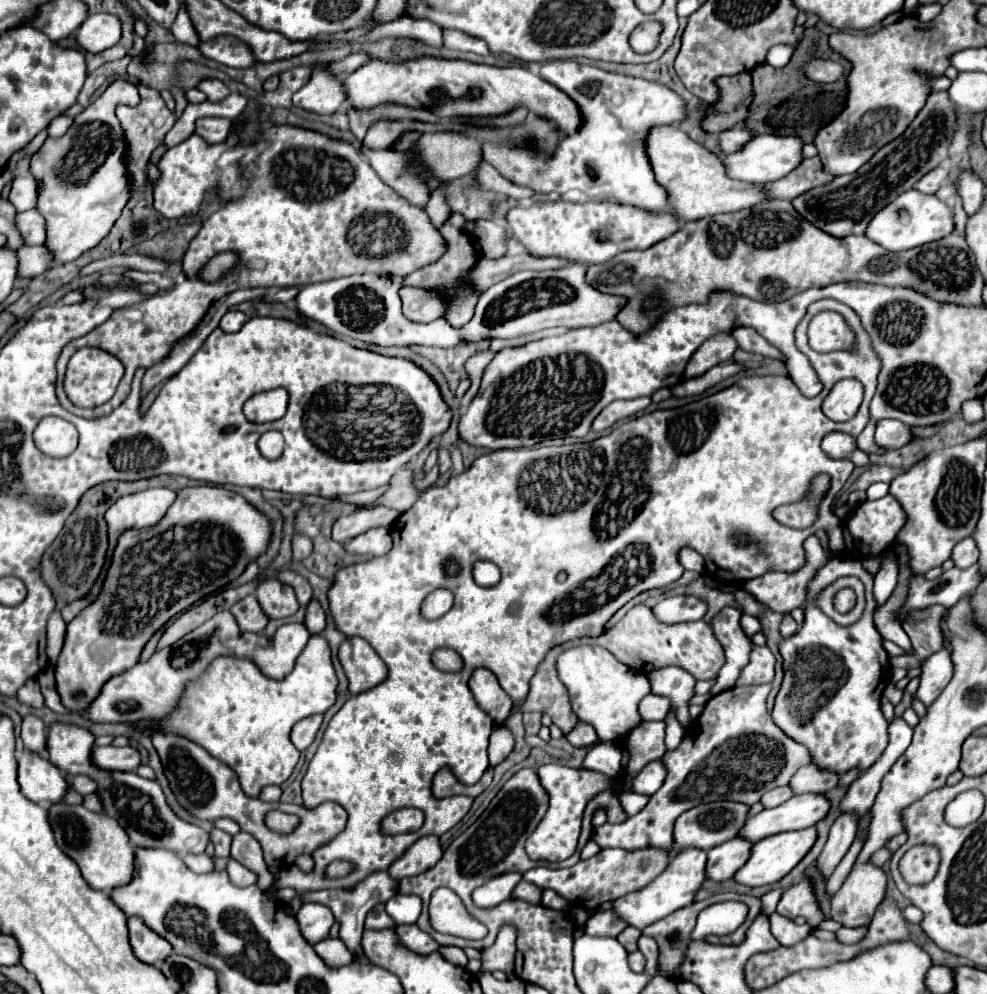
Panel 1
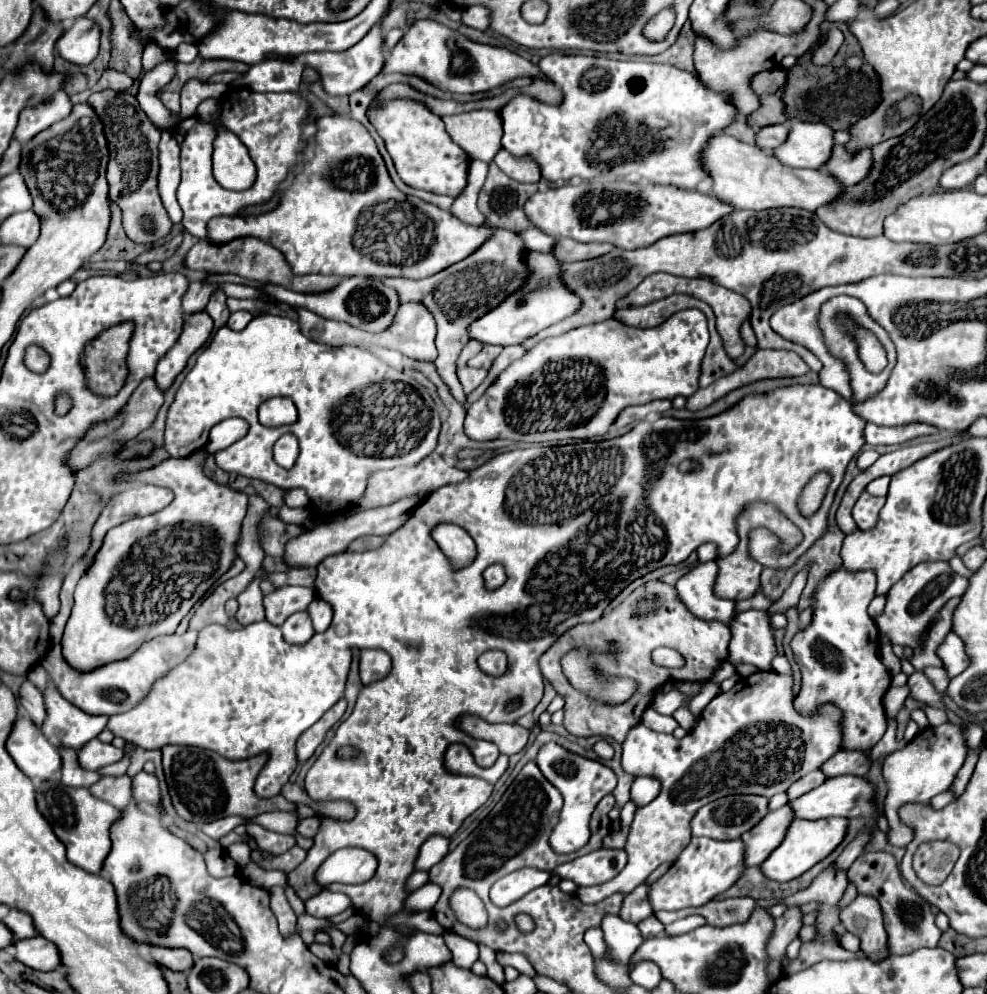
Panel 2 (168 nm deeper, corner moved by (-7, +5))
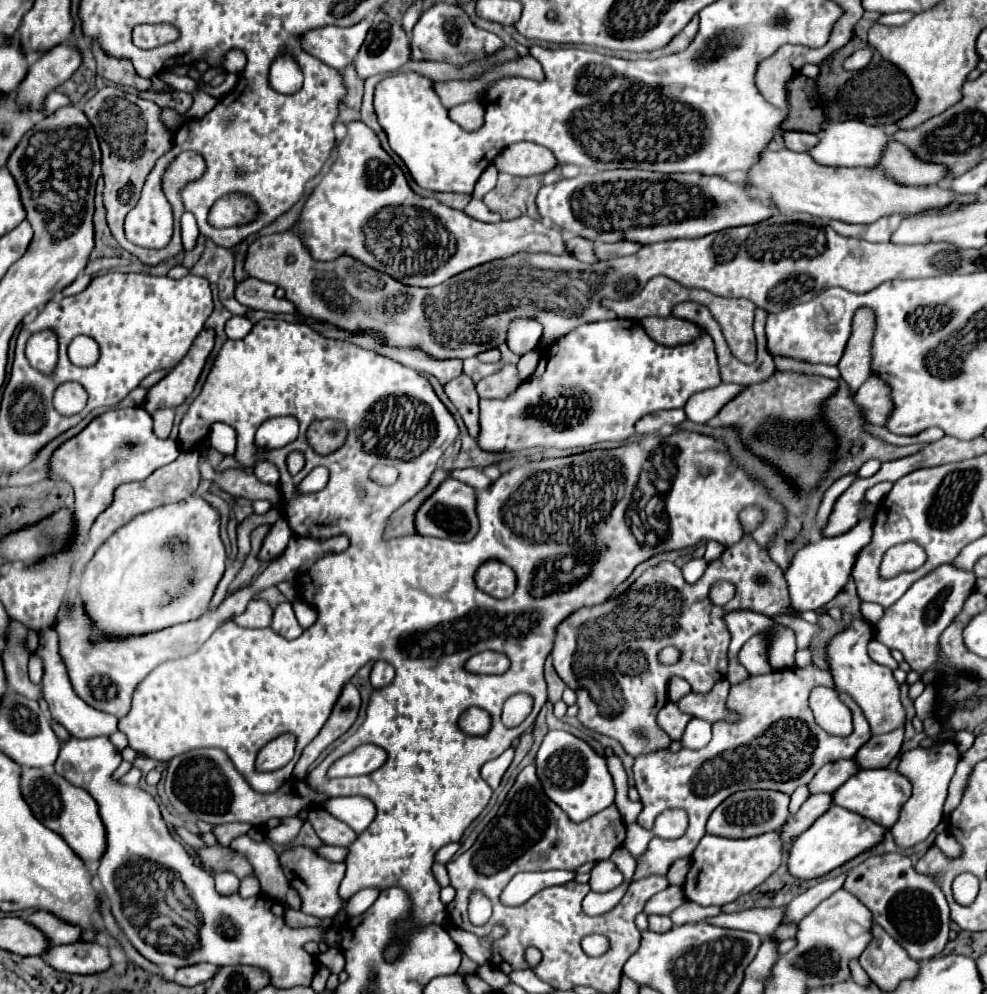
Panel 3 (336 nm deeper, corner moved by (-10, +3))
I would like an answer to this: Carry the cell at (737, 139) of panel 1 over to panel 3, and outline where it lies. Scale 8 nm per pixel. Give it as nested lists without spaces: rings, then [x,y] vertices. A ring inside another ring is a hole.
[[[788,131],[784,135],[784,143],[790,151],[810,151],[818,143],[818,137],[802,131]]]

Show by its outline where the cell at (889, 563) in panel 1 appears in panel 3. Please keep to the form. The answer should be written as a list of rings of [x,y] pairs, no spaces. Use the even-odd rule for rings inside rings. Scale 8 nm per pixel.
[[[862,603],[860,613],[862,613],[862,617],[864,617],[870,625],[876,625],[876,621],[882,619],[884,609],[882,609],[878,603]]]

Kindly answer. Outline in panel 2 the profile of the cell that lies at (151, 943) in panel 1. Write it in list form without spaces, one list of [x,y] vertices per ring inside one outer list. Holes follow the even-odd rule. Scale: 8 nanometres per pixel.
[[[149,947],[151,959],[159,965],[165,965],[173,971],[189,971],[193,965],[193,955],[187,949],[163,949],[163,947]]]

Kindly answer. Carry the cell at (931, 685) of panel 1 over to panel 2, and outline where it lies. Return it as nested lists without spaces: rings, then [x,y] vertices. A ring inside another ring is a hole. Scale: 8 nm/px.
[[[953,631],[947,635],[943,645],[937,649],[937,655],[939,655],[939,659],[943,663],[943,669],[947,671],[949,679],[957,677],[969,665],[969,657],[965,655],[963,641]]]

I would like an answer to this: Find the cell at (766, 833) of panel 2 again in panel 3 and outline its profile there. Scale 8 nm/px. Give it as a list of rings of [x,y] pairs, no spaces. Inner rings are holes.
[[[830,793],[812,795],[812,797],[800,807],[800,811],[798,811],[794,817],[790,817],[786,825],[780,827],[784,845],[788,845],[788,841],[790,841],[794,835],[800,835],[802,831],[806,831],[818,817],[822,817],[822,813],[826,813],[826,811],[830,809],[830,805],[832,805]]]

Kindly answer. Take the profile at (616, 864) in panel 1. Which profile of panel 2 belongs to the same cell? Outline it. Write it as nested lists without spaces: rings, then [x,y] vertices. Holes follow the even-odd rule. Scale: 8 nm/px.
[[[597,849],[589,855],[577,857],[569,863],[555,867],[553,875],[557,875],[559,879],[571,879],[579,887],[591,887],[613,879],[625,865],[625,849]]]

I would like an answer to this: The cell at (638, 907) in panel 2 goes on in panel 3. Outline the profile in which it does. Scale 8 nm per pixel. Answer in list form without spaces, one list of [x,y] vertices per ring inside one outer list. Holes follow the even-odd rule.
[[[670,885],[664,891],[656,893],[644,907],[644,913],[652,915],[670,915],[678,905],[682,905],[686,901],[686,897],[682,897],[682,887]]]

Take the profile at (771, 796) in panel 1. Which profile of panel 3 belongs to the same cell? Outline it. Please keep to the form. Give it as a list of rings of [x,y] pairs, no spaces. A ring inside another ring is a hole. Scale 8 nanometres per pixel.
[[[842,759],[842,761],[828,763],[808,783],[810,793],[832,793],[834,789],[844,785],[858,771],[860,771],[860,767],[854,759]]]

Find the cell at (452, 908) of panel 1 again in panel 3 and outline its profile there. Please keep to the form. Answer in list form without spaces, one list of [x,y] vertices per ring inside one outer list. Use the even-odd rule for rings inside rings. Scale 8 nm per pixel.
[[[474,893],[474,895],[470,897],[468,913],[470,913],[470,919],[472,919],[476,925],[484,925],[484,923],[490,919],[490,913],[492,913],[490,899],[488,899],[484,893]]]

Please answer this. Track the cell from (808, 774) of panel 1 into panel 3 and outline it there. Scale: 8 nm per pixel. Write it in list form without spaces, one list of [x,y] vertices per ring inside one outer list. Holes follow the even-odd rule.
[[[904,729],[890,731],[888,735],[874,735],[862,749],[856,753],[856,761],[860,769],[880,769],[888,767],[890,761],[900,753],[904,739]]]

